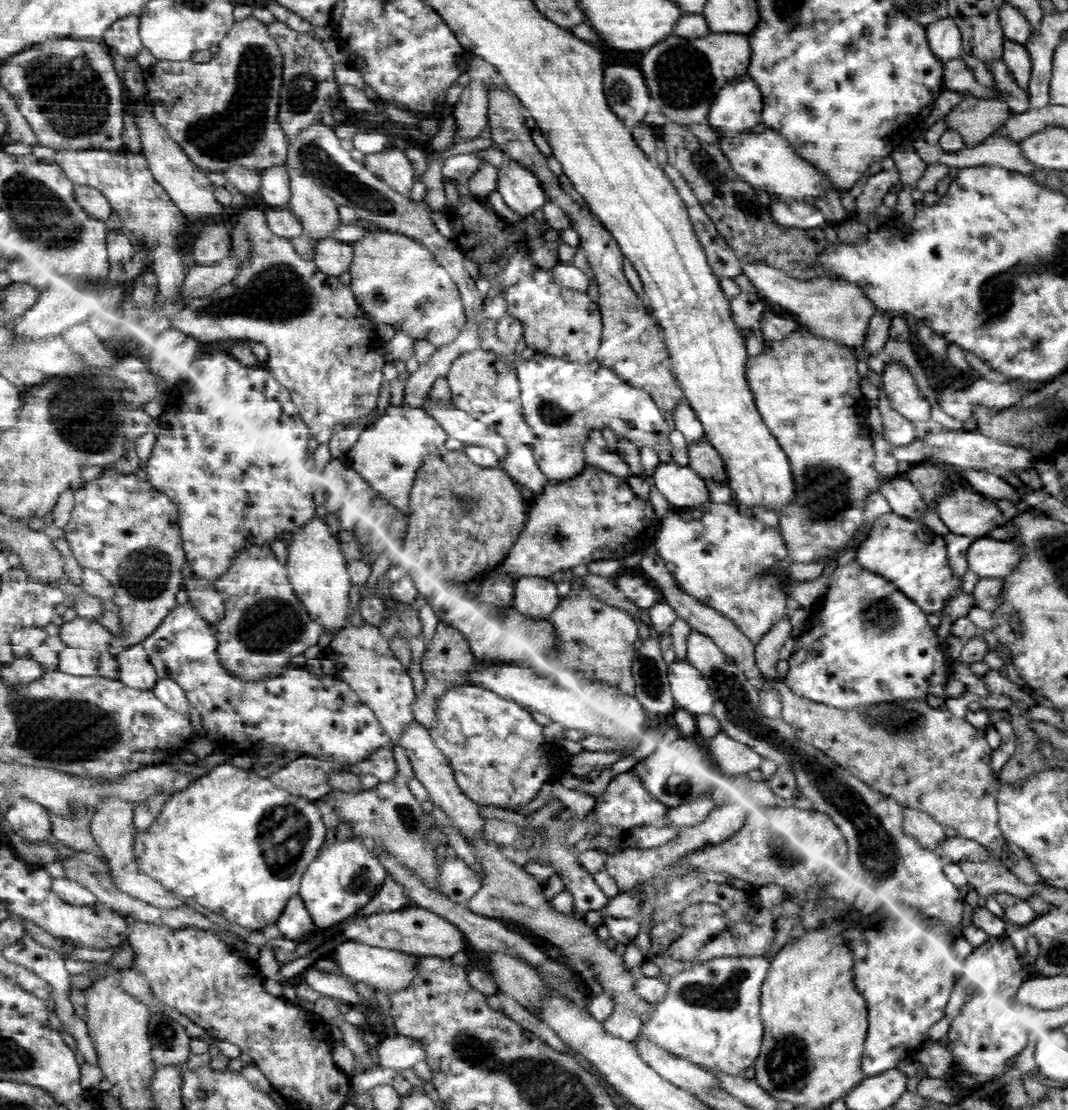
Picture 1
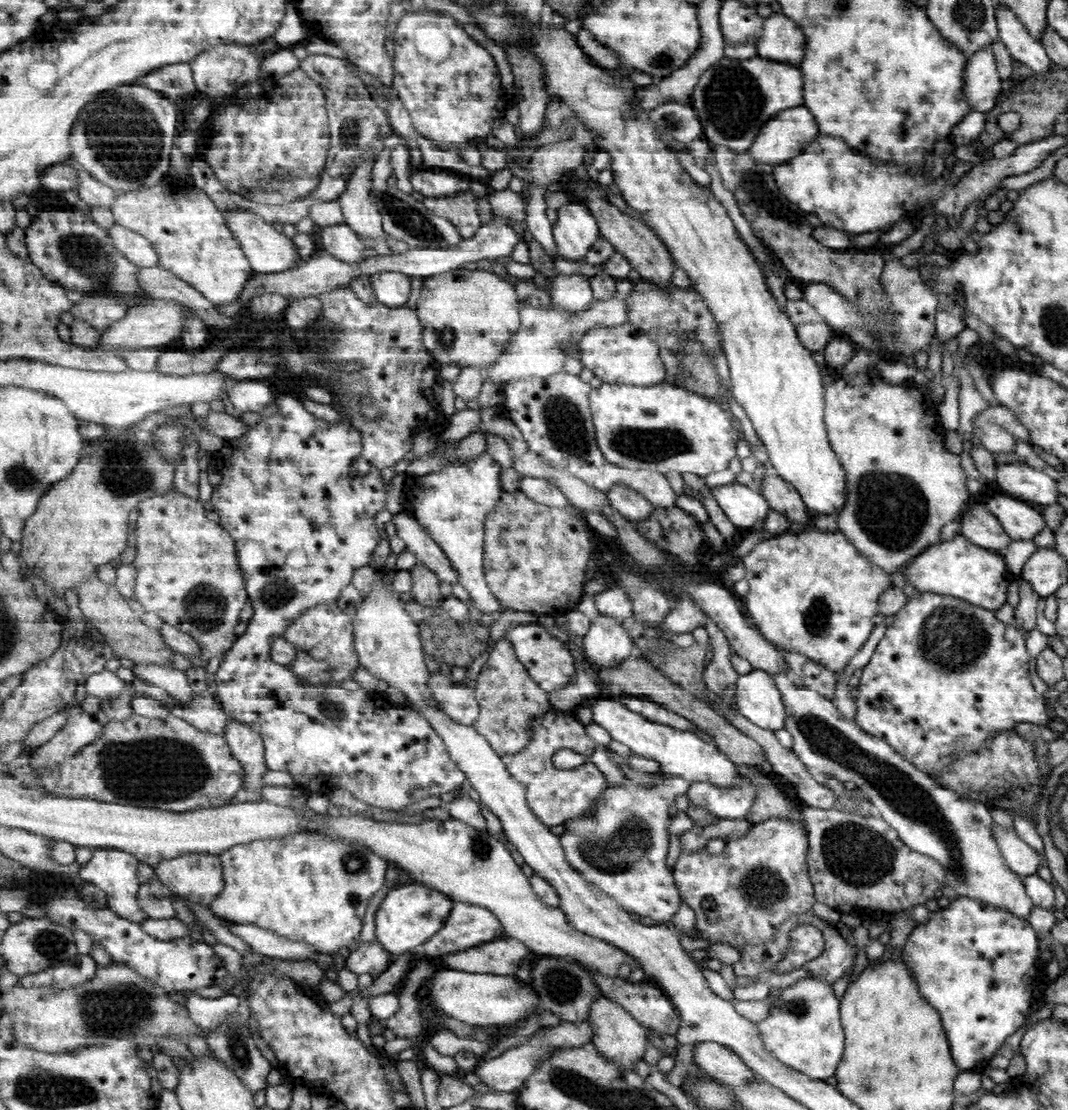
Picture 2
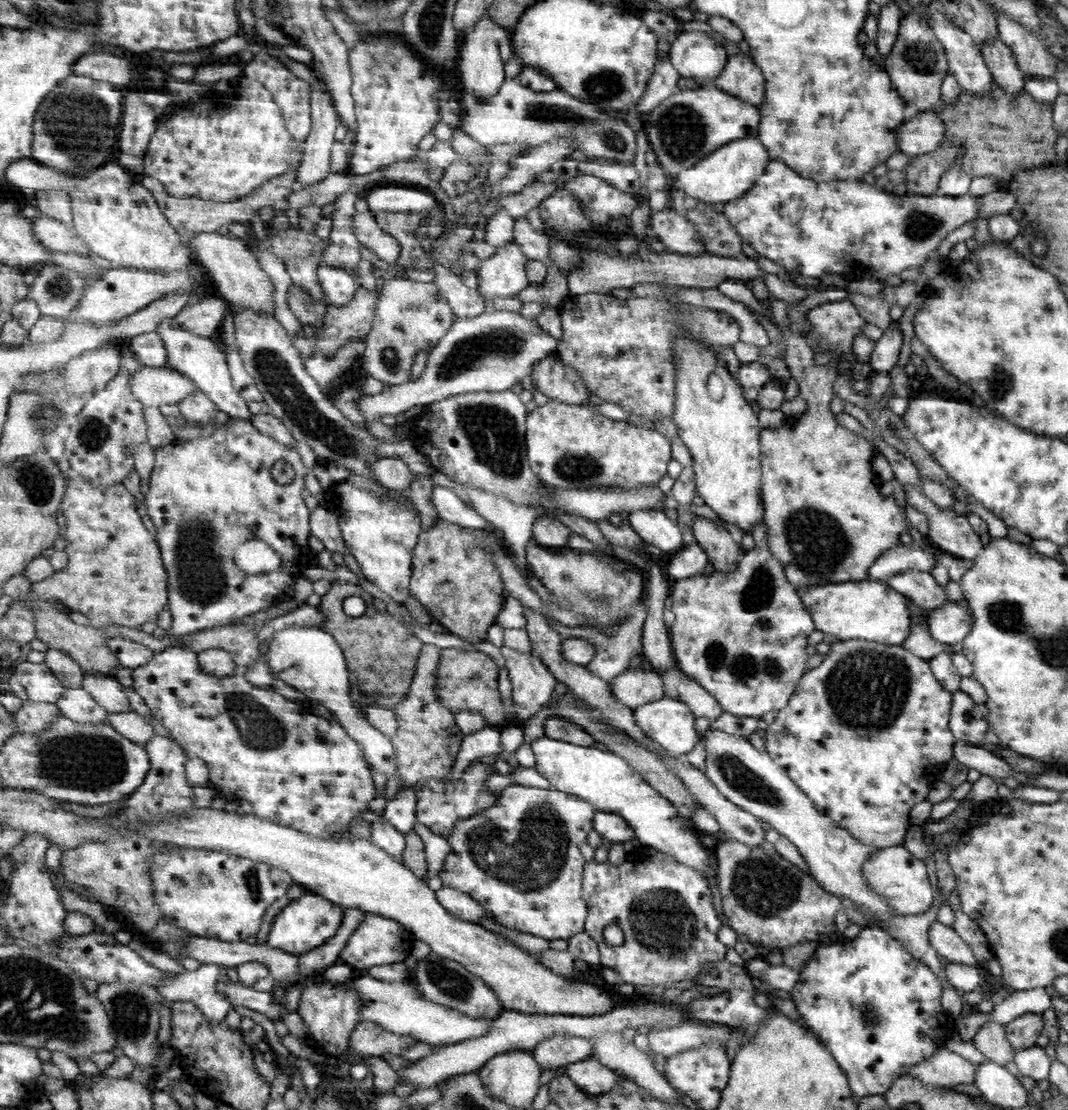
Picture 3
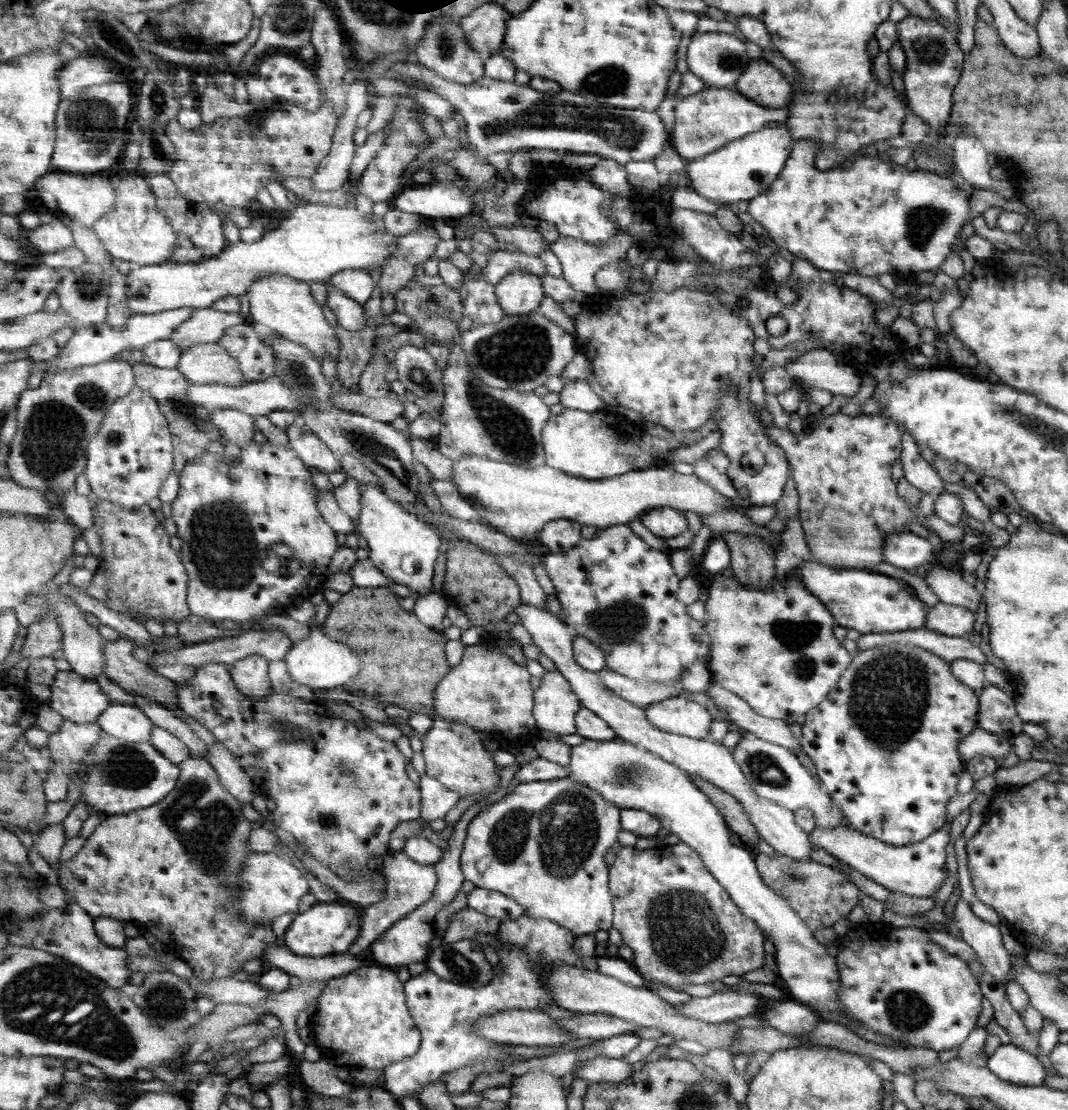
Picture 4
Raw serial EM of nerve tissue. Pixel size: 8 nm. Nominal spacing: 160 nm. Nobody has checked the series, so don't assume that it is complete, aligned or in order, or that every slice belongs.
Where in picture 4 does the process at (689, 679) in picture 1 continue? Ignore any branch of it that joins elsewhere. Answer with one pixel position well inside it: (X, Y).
(680, 716)

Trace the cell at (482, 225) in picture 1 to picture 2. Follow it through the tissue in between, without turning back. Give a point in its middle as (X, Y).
(629, 355)

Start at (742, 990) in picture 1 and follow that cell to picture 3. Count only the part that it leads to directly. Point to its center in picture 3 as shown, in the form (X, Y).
(702, 1074)

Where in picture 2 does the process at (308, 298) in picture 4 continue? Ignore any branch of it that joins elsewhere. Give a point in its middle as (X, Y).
(269, 252)

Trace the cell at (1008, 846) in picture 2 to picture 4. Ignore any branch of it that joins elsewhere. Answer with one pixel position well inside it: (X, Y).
(917, 870)

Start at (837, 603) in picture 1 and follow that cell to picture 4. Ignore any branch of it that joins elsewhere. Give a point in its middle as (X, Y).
(884, 744)

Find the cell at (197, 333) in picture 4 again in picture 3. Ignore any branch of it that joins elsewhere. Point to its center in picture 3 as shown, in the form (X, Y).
(206, 320)

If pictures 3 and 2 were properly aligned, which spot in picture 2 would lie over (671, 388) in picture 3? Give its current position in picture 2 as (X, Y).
(734, 361)

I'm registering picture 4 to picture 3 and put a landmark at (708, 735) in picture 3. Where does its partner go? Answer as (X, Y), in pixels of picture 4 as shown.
(736, 730)

